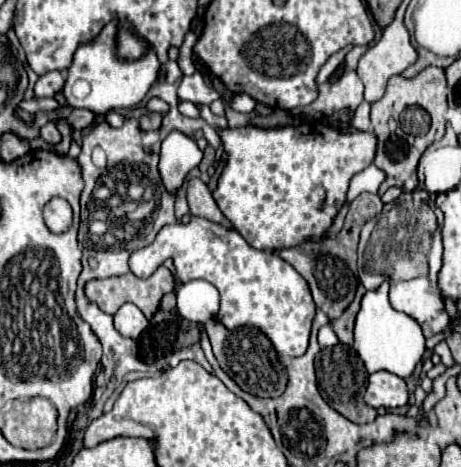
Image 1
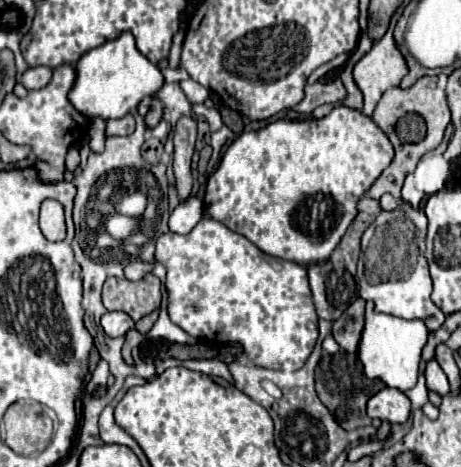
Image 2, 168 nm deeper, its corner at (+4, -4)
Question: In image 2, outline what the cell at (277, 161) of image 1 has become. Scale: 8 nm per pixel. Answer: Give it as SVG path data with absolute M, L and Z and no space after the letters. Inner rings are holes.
M338 104L324 118L276 120L260 130L242 132L228 146L218 170L208 178L204 210L210 218L250 238L270 256L294 260L296 264L328 262L358 214L358 200L370 190L392 160L392 142L370 116L362 114L362 110Z

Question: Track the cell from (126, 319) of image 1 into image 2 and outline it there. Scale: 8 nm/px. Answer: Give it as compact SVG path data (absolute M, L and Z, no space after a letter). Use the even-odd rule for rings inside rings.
M106 312L102 316L102 328L106 336L118 338L124 336L130 328L134 328L134 320L126 312Z

